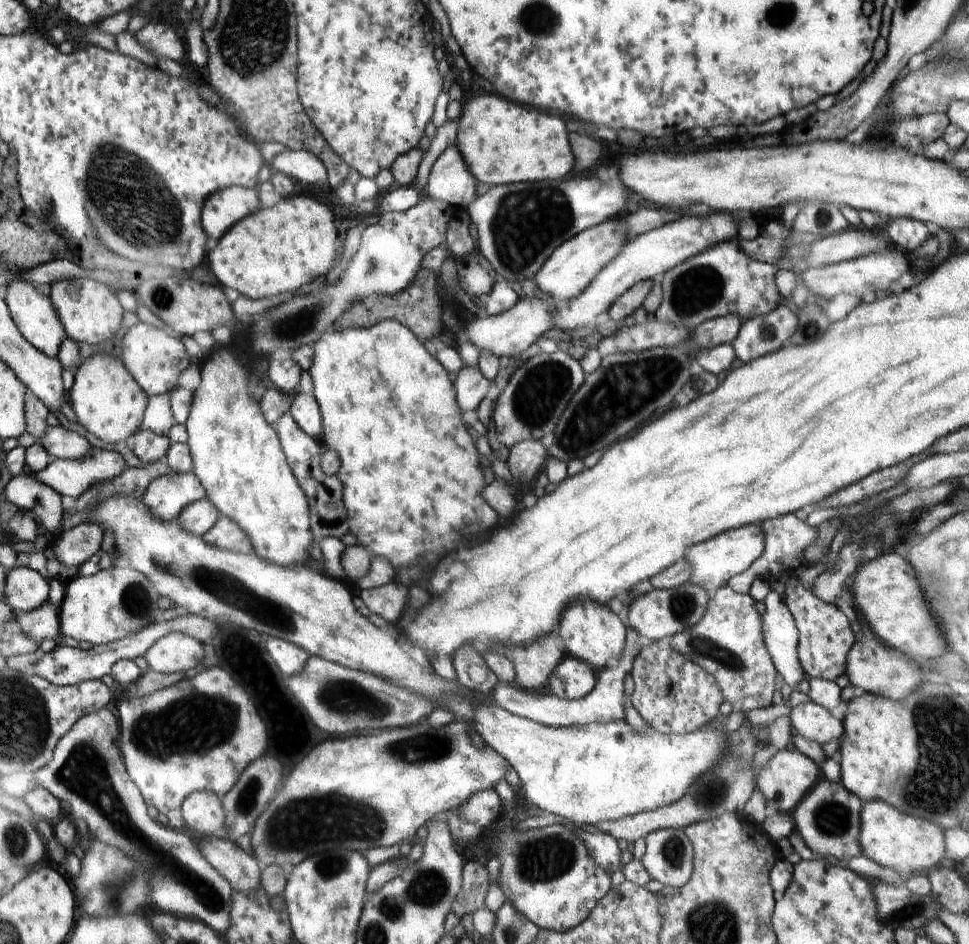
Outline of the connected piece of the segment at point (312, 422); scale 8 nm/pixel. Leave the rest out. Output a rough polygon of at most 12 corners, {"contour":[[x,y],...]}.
{"contour":[[295,393],[289,413],[308,436],[318,436],[323,420],[312,395]]}

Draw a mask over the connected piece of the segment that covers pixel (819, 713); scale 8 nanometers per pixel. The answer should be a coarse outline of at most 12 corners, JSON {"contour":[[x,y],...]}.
{"contour":[[812,701],[789,717],[794,733],[821,745],[838,740],[843,722]]}

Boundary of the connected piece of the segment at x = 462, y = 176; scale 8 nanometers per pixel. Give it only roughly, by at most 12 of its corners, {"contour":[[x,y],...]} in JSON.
{"contour":[[456,145],[432,165],[431,199],[468,208],[477,180]]}

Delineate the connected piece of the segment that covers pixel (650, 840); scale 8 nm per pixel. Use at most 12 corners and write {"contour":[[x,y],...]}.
{"contour":[[682,829],[644,839],[641,863],[663,886],[684,886],[693,844]]}

